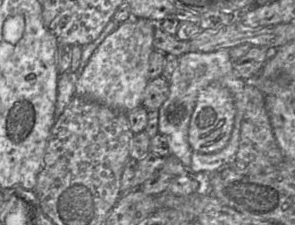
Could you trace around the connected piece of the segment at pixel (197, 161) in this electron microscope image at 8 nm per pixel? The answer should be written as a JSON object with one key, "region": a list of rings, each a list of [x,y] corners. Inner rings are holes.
{"region":[[[220,49],[213,52],[191,51],[179,56],[178,67],[169,81],[168,97],[158,109],[158,133],[166,136],[170,154],[178,158],[185,167],[190,167],[192,175],[199,172],[215,173],[222,167],[229,166],[238,151],[241,124],[245,113],[244,88],[246,81],[236,75],[233,64],[234,61],[230,57],[229,49]],[[213,82],[221,84],[230,91],[234,100],[236,115],[227,145],[218,152],[203,154],[193,151],[190,147],[188,127],[199,92]]]}

